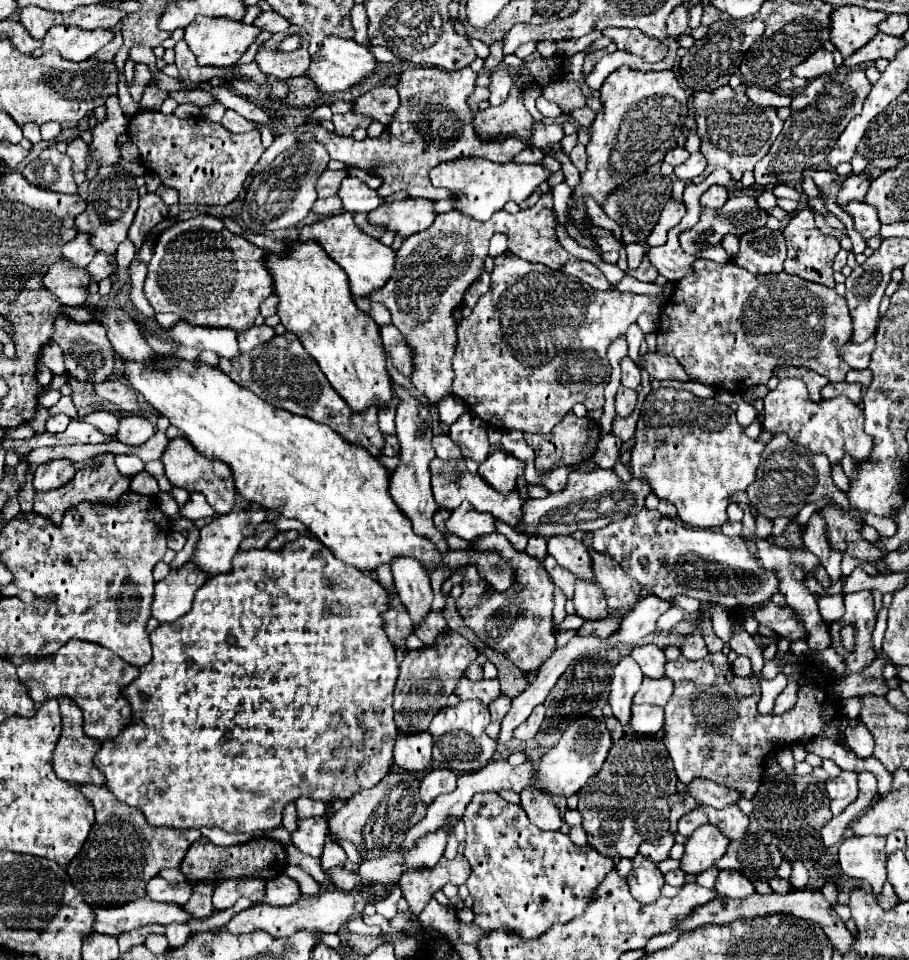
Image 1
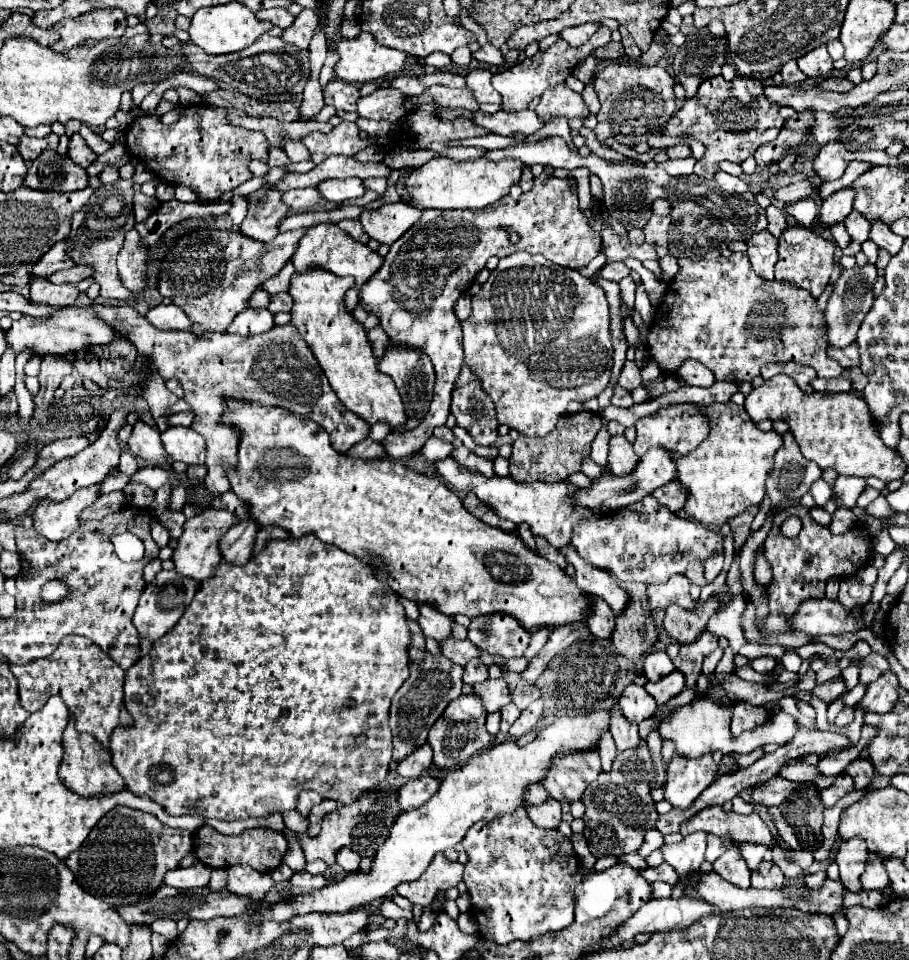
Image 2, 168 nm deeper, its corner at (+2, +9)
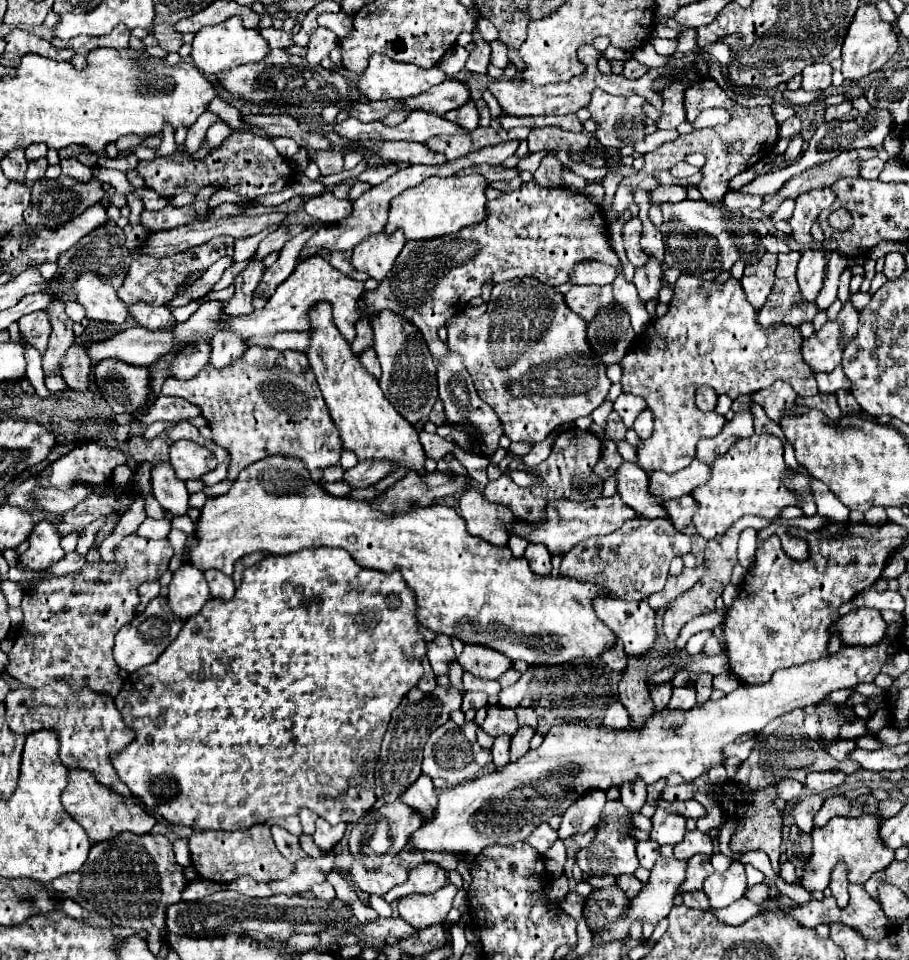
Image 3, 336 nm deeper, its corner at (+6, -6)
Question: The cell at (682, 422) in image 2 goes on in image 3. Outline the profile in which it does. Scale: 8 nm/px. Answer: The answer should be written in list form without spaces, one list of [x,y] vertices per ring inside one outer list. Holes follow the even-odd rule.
[[[683,273],[673,291],[673,299],[669,303],[669,313],[653,319],[649,327],[637,337],[633,349],[623,357],[623,377],[621,387],[623,393],[641,395],[647,401],[647,407],[653,411],[655,429],[653,435],[643,441],[637,447],[639,467],[645,471],[665,471],[665,473],[677,473],[685,469],[695,459],[695,445],[703,437],[715,437],[723,425],[725,419],[715,413],[703,413],[695,405],[695,391],[701,385],[709,385],[715,389],[717,395],[729,395],[737,399],[745,393],[761,391],[763,387],[771,387],[777,379],[789,383],[797,395],[809,397],[817,395],[817,383],[811,367],[801,357],[801,333],[795,327],[789,325],[775,325],[769,329],[759,327],[757,323],[757,311],[749,305],[745,299],[743,287],[737,279],[729,279],[725,283],[715,281],[703,281],[693,275]]]

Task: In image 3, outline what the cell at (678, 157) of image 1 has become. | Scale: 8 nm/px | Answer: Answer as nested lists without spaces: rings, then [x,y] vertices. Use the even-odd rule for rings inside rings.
[[[677,163],[673,169],[671,169],[671,175],[673,177],[691,177],[691,175],[695,175],[699,169],[697,167],[693,167],[693,165],[689,165],[689,163]]]

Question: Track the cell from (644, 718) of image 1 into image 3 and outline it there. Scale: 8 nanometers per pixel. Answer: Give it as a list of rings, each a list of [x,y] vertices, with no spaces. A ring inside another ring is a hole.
[[[615,701],[609,705],[605,717],[603,717],[603,727],[609,727],[609,729],[627,729],[629,725],[629,713],[625,711],[625,707]]]

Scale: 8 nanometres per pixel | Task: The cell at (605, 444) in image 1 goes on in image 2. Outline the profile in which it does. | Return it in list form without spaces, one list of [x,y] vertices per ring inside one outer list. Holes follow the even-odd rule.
[[[623,434],[611,436],[611,440],[609,440],[609,468],[615,476],[629,474],[635,468],[637,460],[639,460],[639,456],[633,452],[633,446],[625,440]]]

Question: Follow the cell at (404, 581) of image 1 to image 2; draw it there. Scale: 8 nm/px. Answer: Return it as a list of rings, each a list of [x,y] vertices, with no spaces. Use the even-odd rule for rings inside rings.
[[[419,604],[419,618],[417,618],[425,636],[435,640],[443,640],[451,634],[451,618],[443,612],[437,612],[433,604]]]

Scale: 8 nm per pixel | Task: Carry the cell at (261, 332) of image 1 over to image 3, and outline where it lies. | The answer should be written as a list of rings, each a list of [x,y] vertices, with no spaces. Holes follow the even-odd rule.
[[[217,333],[211,343],[209,363],[213,367],[227,367],[245,353],[245,341],[233,333]]]

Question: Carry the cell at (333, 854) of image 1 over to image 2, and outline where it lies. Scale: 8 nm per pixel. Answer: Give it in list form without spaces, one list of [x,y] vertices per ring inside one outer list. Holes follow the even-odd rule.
[[[341,848],[341,852],[337,852],[335,862],[345,870],[345,872],[355,872],[359,868],[359,854],[353,852],[351,848]]]

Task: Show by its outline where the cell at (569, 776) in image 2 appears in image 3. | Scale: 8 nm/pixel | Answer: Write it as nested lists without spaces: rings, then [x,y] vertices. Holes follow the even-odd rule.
[[[603,791],[585,793],[563,815],[563,823],[561,823],[561,829],[559,829],[559,839],[565,841],[573,833],[585,833],[585,831],[597,827],[603,807],[605,807],[605,793]]]

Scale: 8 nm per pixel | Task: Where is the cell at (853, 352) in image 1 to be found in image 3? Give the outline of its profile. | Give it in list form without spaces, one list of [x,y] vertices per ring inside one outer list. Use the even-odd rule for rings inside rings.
[[[835,367],[829,373],[817,373],[815,379],[817,379],[817,385],[819,385],[821,393],[837,393],[839,389],[849,391],[849,387],[851,387],[851,381],[845,377],[841,367]]]

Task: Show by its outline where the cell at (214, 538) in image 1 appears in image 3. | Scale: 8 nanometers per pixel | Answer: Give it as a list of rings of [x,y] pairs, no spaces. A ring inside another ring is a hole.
[[[189,563],[181,565],[173,573],[173,581],[167,591],[169,609],[179,619],[189,619],[201,611],[201,607],[209,601],[209,587],[205,585],[203,573]]]

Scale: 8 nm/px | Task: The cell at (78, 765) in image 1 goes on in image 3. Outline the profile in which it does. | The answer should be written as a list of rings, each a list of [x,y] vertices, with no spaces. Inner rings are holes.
[[[69,771],[69,783],[61,795],[61,803],[63,803],[65,811],[85,829],[91,845],[101,843],[105,839],[113,839],[121,831],[145,835],[155,825],[155,817],[147,809],[143,809],[133,797],[125,799],[125,797],[113,793],[111,789],[97,783],[93,779],[93,775],[89,775],[87,771]]]

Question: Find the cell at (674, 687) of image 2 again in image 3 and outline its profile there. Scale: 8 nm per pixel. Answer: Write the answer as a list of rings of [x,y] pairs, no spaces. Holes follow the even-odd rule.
[[[673,687],[673,697],[665,711],[687,711],[693,709],[695,705],[697,705],[695,687]]]

